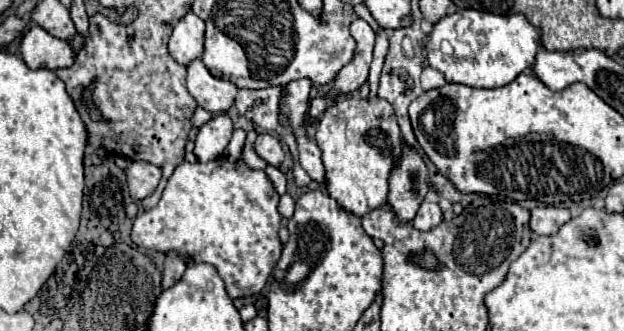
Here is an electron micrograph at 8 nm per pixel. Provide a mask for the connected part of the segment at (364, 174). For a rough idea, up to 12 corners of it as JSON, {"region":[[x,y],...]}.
{"region":[[375,90],[337,98],[315,140],[327,192],[355,216],[387,204],[403,138]]}

